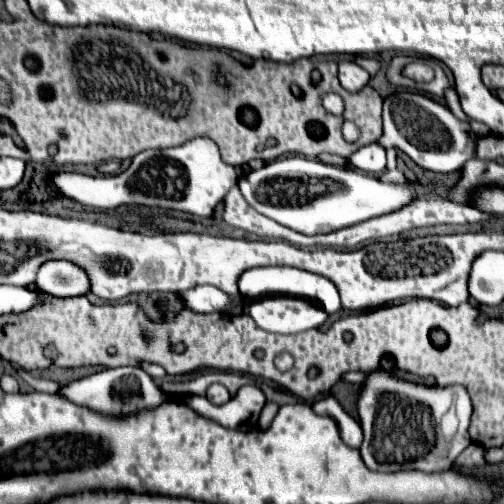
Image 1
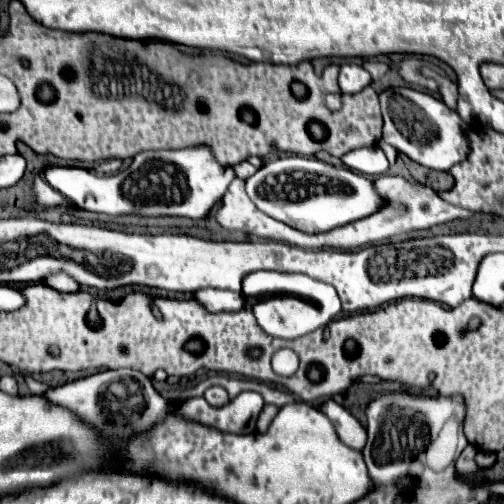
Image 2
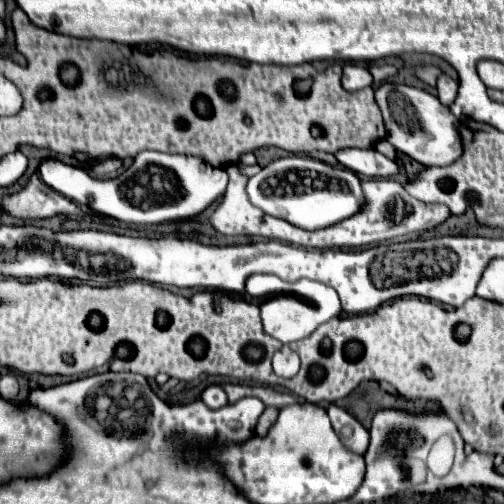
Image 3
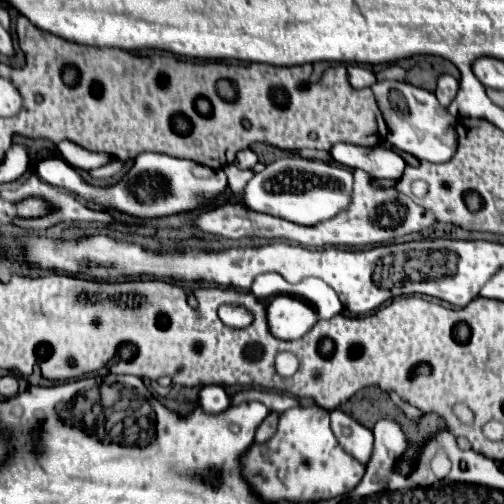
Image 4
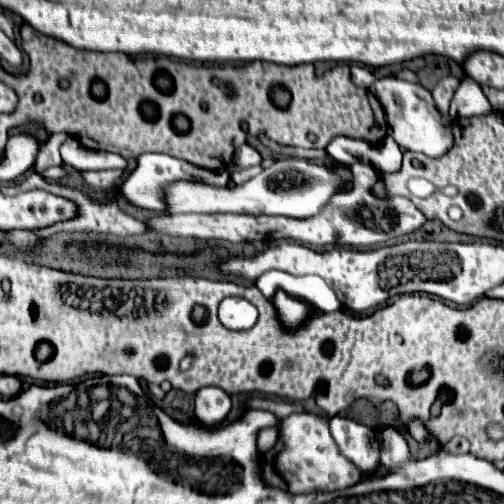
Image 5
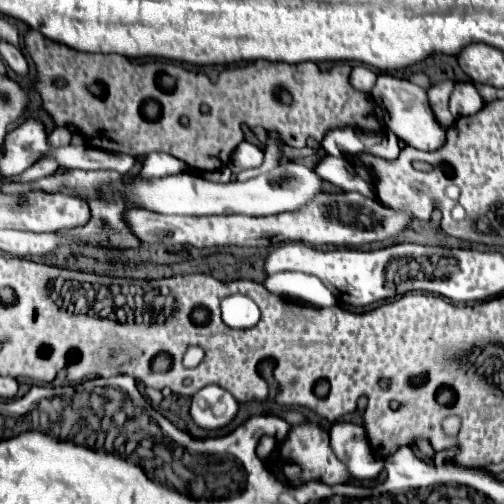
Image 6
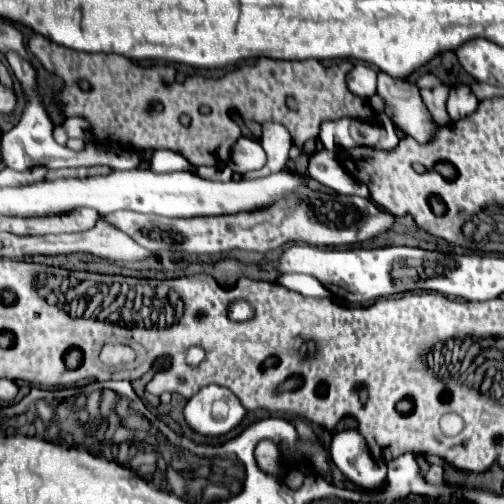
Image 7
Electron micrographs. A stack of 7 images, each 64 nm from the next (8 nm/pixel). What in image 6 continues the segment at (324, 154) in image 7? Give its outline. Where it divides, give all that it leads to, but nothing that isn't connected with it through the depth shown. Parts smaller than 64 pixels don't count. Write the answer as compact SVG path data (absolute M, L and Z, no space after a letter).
M324 156L318 160L318 164L314 166L314 172L324 180L334 184L336 188L344 190L344 192L362 192L368 198L374 198L374 186L368 184L366 180L362 180L354 166L350 162L346 162L344 158L336 158L336 156Z

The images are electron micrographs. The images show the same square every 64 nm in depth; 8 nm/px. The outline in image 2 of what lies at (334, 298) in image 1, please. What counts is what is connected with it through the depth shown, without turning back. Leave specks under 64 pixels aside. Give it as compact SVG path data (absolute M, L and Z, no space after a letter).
M252 272L244 278L242 284L244 296L272 296L272 294L292 294L300 296L316 306L320 306L330 318L340 314L340 298L330 284L312 280L310 276L300 274L282 274L282 272Z

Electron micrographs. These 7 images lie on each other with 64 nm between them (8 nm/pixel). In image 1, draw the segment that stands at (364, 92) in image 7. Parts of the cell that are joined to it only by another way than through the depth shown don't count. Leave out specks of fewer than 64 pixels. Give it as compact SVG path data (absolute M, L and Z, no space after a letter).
M340 62L338 64L338 78L344 90L348 92L358 92L360 88L364 88L370 80L370 74L360 68L356 62Z

